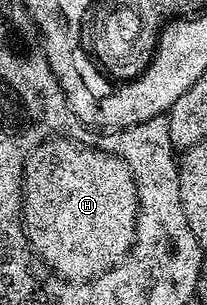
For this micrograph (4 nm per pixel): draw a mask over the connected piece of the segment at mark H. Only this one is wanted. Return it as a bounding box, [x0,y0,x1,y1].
[22,135,137,282]

